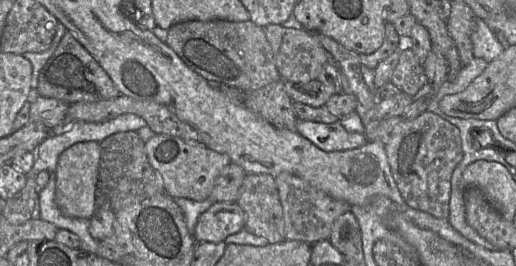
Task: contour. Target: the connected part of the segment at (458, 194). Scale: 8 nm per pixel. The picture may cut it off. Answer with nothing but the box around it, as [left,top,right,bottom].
[449,175,497,250]

